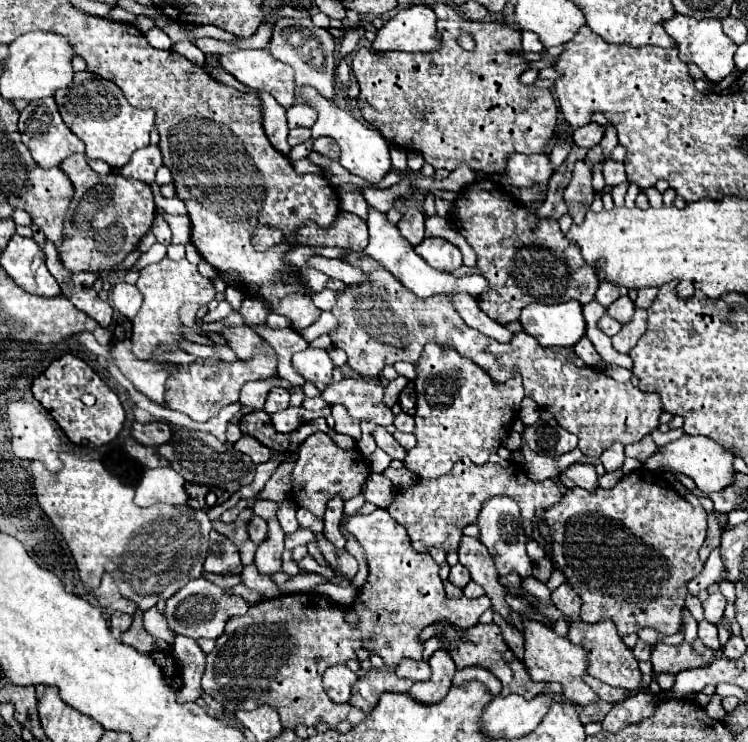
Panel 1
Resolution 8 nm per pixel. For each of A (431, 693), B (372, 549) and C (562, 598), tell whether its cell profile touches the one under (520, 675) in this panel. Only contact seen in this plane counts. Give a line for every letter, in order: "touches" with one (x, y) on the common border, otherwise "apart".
A: touches (451, 659)
B: touches (455, 624)
C: apart

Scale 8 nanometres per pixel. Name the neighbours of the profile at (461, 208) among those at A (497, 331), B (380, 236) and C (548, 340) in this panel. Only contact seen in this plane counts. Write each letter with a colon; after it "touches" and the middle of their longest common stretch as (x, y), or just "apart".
A: touches (487, 314)
B: touches (490, 286)
C: touches (549, 304)

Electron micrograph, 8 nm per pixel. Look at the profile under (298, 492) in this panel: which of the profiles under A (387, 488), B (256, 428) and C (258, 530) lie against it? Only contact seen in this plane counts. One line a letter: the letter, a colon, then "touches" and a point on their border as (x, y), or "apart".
A: touches (365, 482)
B: touches (307, 437)
C: apart

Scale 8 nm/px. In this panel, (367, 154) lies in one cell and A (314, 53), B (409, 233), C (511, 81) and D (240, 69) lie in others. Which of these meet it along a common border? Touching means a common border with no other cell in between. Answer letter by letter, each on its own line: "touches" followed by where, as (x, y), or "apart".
A: touches (317, 91)
B: apart
C: touches (381, 134)
D: touches (294, 93)

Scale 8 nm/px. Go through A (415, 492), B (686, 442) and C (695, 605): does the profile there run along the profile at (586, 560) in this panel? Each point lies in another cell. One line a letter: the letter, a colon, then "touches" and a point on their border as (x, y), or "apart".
A: touches (555, 504)
B: touches (648, 470)
C: touches (685, 600)

